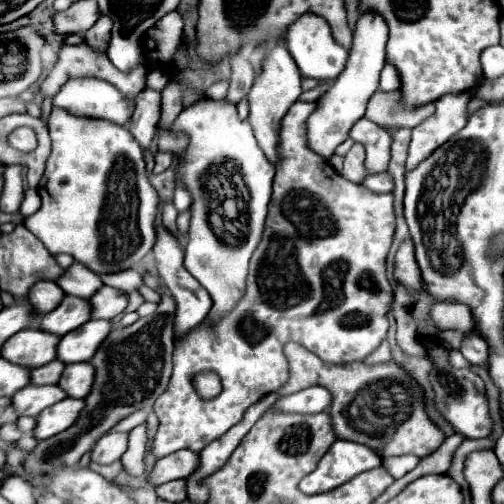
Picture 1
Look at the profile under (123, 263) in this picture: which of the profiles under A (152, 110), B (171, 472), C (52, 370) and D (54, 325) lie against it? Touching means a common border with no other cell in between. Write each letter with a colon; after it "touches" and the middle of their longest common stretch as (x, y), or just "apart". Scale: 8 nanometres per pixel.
A: touches (134, 137)
B: apart
C: apart
D: apart

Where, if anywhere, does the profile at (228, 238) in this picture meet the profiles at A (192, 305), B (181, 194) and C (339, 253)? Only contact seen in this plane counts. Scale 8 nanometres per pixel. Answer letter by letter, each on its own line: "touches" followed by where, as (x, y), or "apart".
A: touches (197, 280)
B: touches (188, 192)
C: touches (252, 252)

